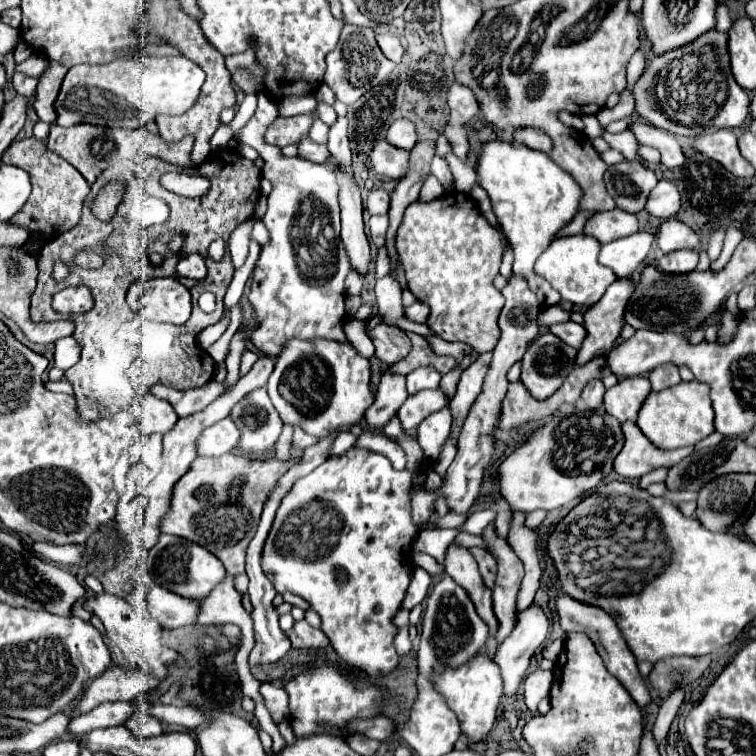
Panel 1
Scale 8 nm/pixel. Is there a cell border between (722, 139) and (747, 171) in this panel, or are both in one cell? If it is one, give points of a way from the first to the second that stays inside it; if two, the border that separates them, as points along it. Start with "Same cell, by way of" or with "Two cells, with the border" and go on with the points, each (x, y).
Same cell, by way of (739, 163)

